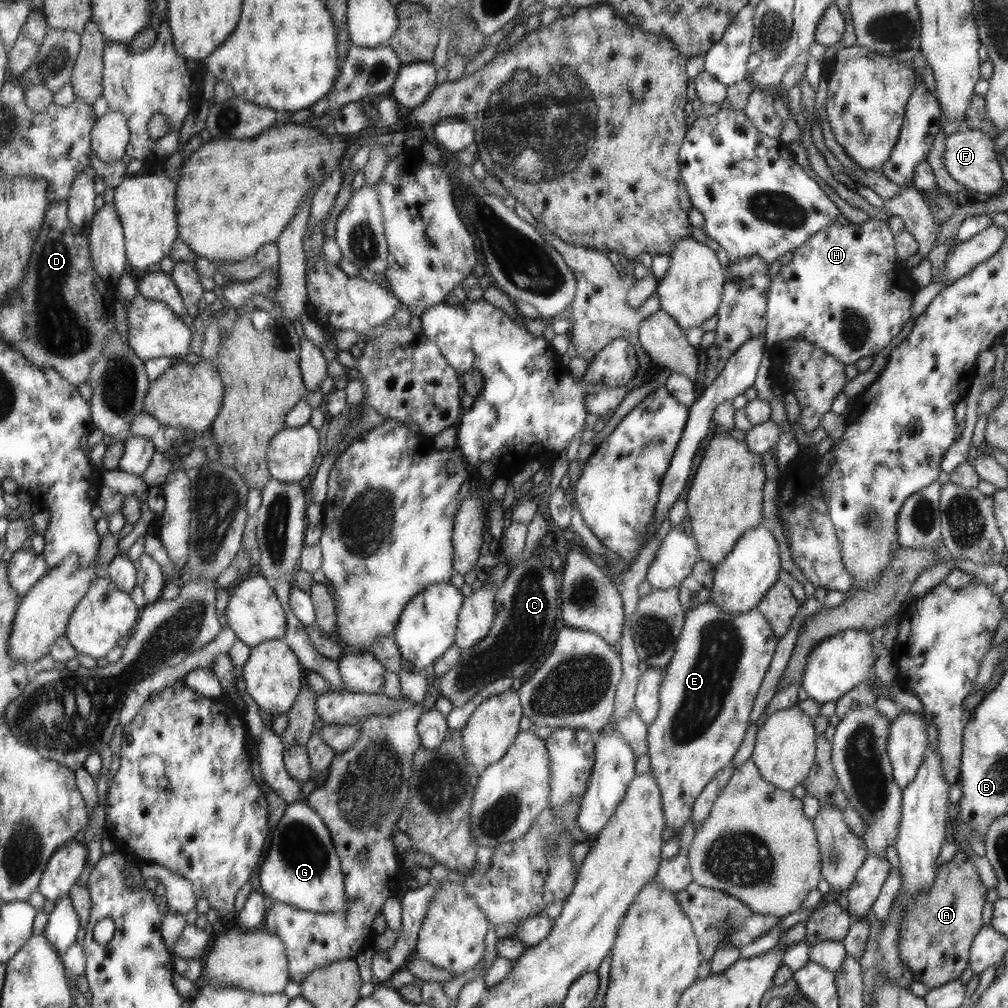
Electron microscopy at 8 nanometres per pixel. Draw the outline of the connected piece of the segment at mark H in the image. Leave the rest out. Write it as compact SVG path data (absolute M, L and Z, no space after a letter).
M868 219L848 225L836 220L796 249L790 263L774 276L768 292L768 328L764 332L769 349L786 339L804 339L845 364L875 356L902 332L904 322L913 315L910 284L900 280L894 268L894 234L885 220Z

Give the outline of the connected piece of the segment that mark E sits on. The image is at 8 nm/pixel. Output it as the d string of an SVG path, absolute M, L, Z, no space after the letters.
M709 601L686 614L680 640L677 641L677 652L664 668L657 720L649 726L651 771L662 790L665 825L673 830L674 835L681 836L681 830L690 820L693 806L706 785L733 761L745 738L756 692L762 686L778 641L772 625L757 608L734 613L721 610L718 604Z

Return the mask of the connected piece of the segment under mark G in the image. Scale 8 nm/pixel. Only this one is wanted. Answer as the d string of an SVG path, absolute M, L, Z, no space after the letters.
M298 800L287 804L284 814L274 827L271 845L261 864L258 878L263 895L269 902L284 902L294 908L315 913L345 911L346 874L329 827L308 802Z

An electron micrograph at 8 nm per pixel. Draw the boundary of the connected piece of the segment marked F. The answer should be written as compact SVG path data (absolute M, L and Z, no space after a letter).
M965 127L945 137L944 168L971 196L989 197L1007 188L1000 163L996 159L993 139L981 130Z

